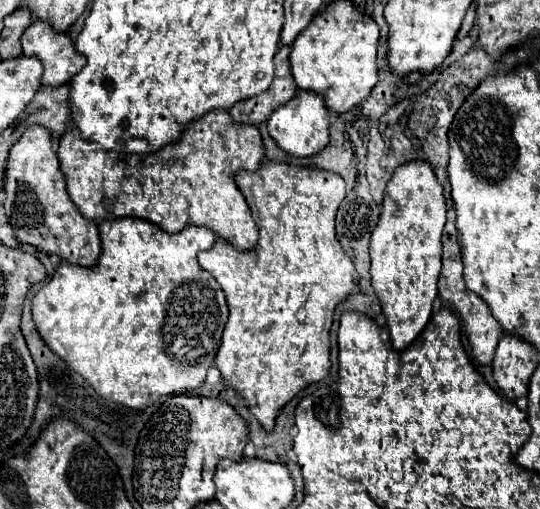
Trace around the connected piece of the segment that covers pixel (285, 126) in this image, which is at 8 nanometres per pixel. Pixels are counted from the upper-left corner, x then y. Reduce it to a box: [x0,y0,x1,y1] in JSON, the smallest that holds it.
[267,89,331,157]

